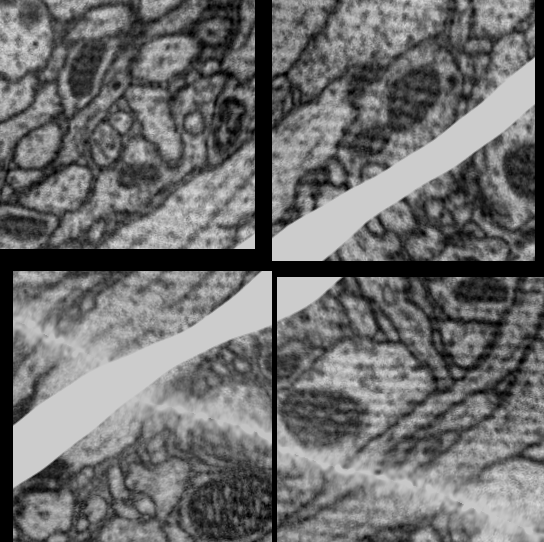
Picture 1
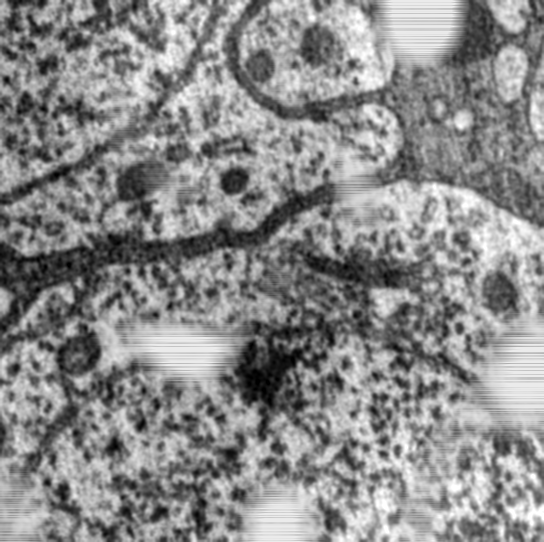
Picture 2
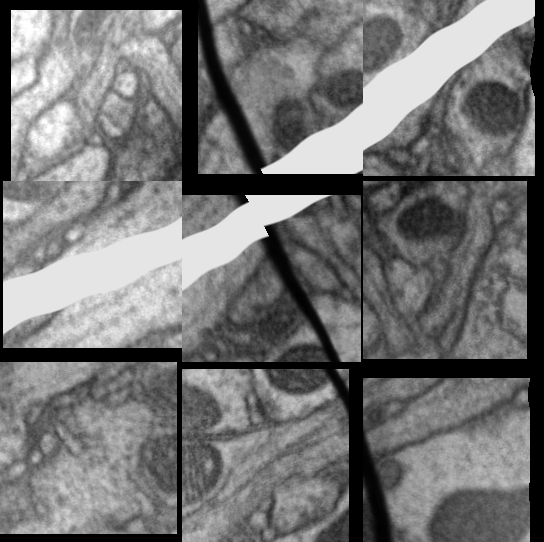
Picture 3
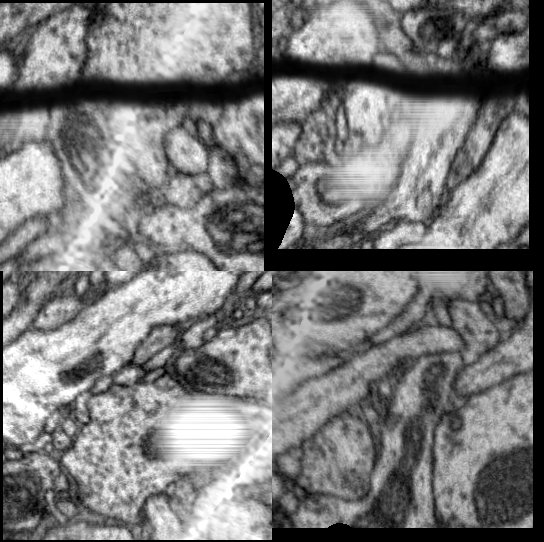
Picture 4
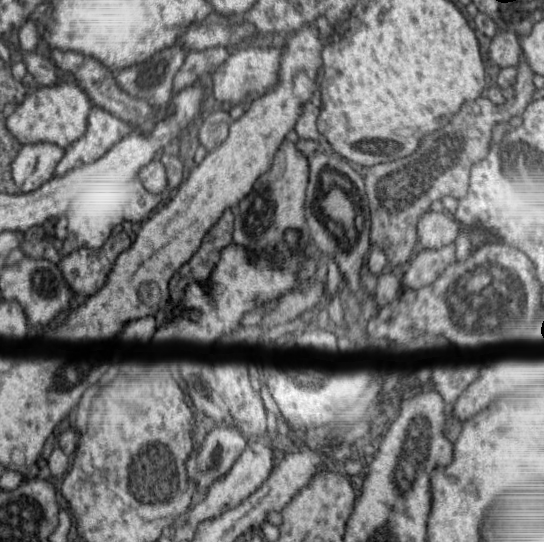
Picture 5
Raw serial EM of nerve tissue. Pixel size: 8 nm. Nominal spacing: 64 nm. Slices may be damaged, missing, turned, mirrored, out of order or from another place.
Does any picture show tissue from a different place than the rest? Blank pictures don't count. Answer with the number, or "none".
2

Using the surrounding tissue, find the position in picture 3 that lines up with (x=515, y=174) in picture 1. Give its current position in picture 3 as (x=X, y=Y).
(x=481, y=109)

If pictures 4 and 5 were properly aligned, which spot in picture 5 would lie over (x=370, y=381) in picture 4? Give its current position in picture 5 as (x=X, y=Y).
(x=354, y=445)

